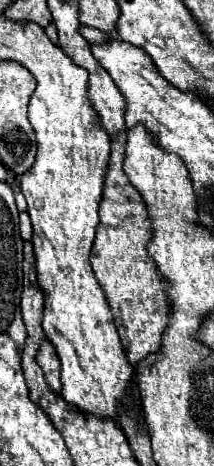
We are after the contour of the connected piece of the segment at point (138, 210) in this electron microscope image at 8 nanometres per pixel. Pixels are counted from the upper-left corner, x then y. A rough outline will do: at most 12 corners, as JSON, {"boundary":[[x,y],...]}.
{"boundary":[[112,138],[90,264],[136,370],[170,304]]}

